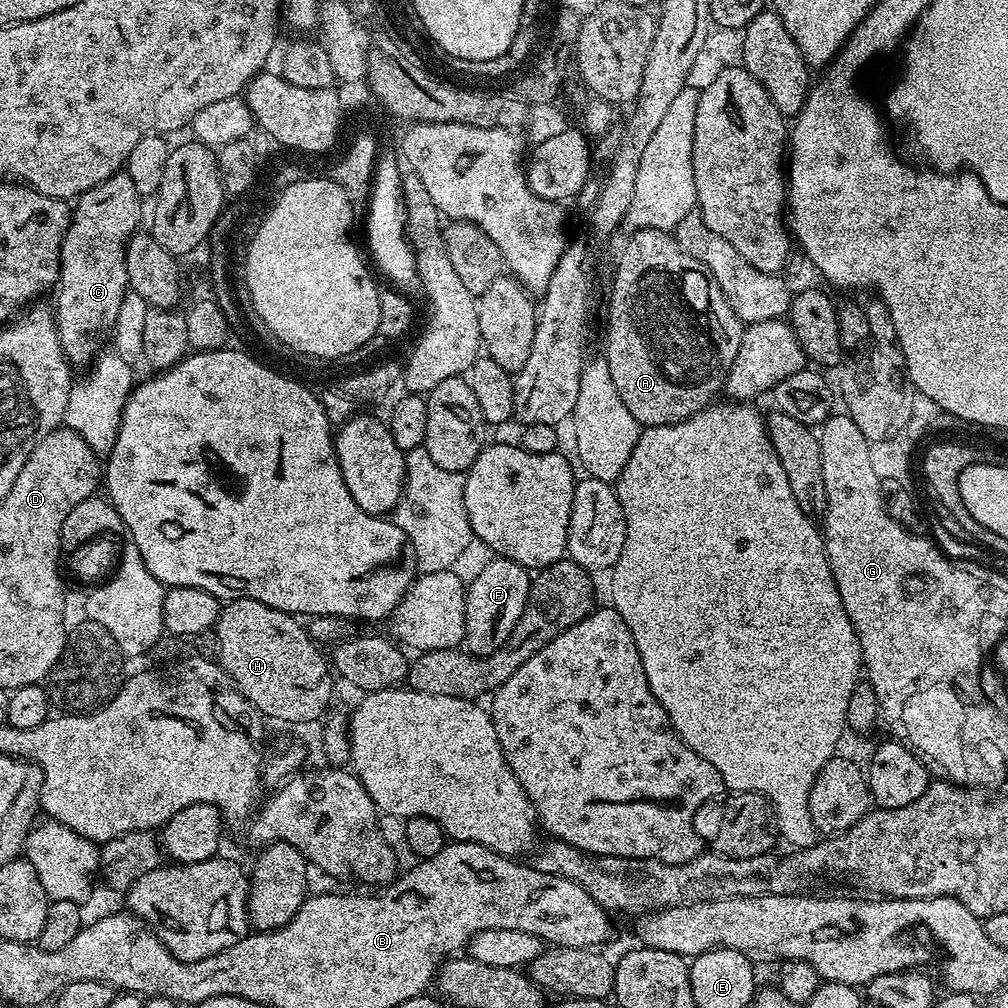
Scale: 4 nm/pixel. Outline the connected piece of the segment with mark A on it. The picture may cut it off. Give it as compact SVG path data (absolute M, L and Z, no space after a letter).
M637 228L624 244L612 272L612 293L608 296L608 341L602 355L608 360L610 377L626 408L644 428L677 424L701 412L717 399L724 387L745 325L730 310L726 294L702 266L694 262L672 232Z

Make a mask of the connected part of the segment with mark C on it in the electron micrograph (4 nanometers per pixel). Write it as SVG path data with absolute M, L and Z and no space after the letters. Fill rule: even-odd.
M124 170L115 172L98 186L75 197L72 221L66 230L66 238L60 251L60 279L54 288L56 333L68 363L73 366L91 365L96 357L101 355L105 347L103 344L107 342L108 335L124 308L124 295L129 295L130 292L126 274L126 246L128 239L141 227L140 203L140 191L134 186L134 182L130 182L127 171Z

